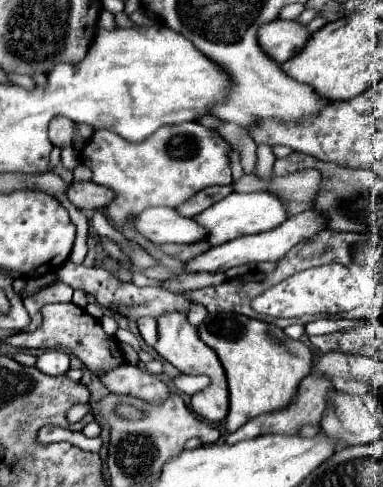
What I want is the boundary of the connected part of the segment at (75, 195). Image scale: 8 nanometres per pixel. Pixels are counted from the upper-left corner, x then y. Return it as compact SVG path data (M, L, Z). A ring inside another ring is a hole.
M72 182L68 188L68 200L80 210L106 208L114 196L116 194L112 194L110 188L98 186L94 182Z

